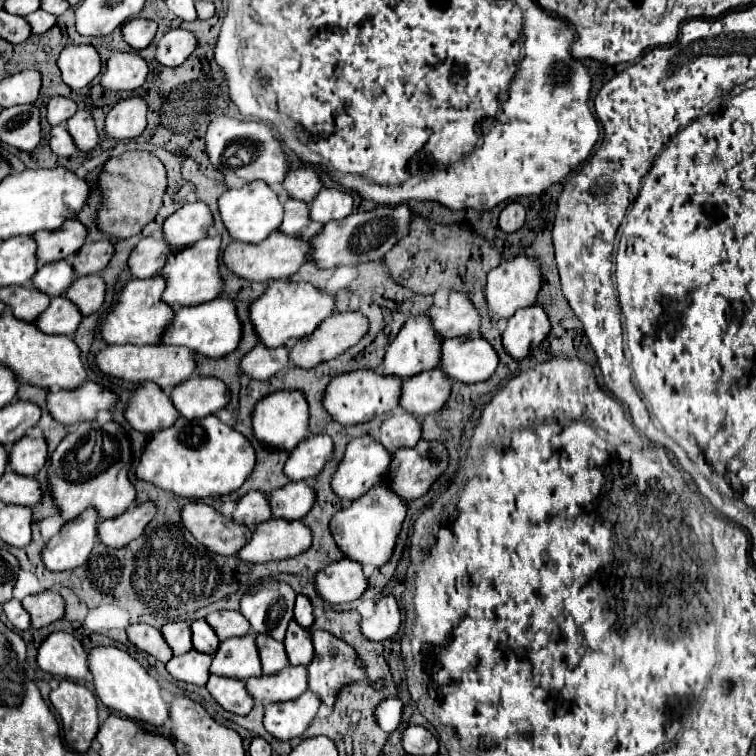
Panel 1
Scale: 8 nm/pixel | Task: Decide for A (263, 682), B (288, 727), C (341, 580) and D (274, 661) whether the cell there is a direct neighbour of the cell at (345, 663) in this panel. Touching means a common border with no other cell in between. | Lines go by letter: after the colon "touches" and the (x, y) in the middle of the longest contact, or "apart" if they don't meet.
A: touches (307, 676)
B: touches (315, 694)
C: apart
D: apart

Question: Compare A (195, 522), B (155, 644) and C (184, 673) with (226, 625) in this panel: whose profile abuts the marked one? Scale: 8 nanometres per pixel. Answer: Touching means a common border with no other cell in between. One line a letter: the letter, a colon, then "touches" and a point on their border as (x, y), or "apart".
A: apart
B: apart
C: apart

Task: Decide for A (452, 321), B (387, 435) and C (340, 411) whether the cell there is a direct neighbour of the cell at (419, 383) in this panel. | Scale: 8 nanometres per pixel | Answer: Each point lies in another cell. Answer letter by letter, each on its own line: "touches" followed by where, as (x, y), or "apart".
A: apart
B: touches (412, 414)
C: touches (400, 395)

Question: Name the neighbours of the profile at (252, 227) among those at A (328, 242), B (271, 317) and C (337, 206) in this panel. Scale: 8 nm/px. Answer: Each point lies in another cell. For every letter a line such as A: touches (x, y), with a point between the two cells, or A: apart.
A: apart
B: apart
C: apart

